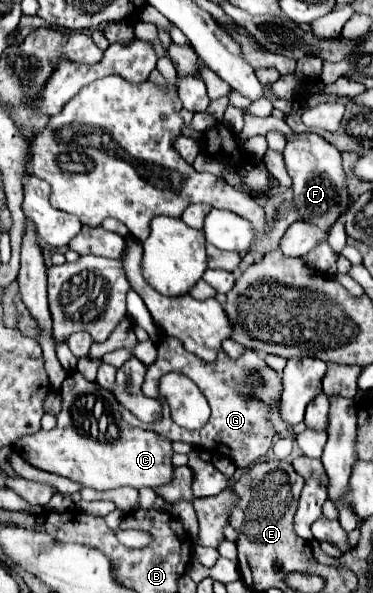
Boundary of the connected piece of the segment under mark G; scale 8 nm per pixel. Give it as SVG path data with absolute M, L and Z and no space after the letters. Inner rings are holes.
M161 338L157 344L157 360L147 368L145 382L143 382L143 394L157 394L159 378L167 372L183 372L185 376L193 378L193 382L201 388L203 394L207 394L207 402L211 406L211 420L201 430L183 430L175 426L167 416L165 420L155 420L149 424L139 422L129 410L123 412L123 418L139 428L153 430L161 436L167 436L171 440L183 440L193 444L195 448L231 448L231 450L209 450L215 456L229 456L237 468L245 468L251 462L257 462L267 450L271 448L271 440L275 436L273 426L267 422L267 412L273 404L273 400L281 394L281 378L279 374L267 366L263 356L259 352L247 352L237 360L231 360L225 352L219 352L215 362L203 362L195 354L189 354L183 344L177 338Z

